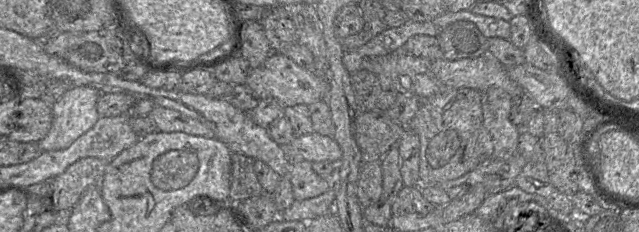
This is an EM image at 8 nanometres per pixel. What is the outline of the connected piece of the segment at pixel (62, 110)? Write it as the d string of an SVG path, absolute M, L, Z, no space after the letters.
M86 85L70 86L63 96L52 106L52 123L47 135L38 142L41 151L62 150L87 132L99 119L97 101L101 93Z

